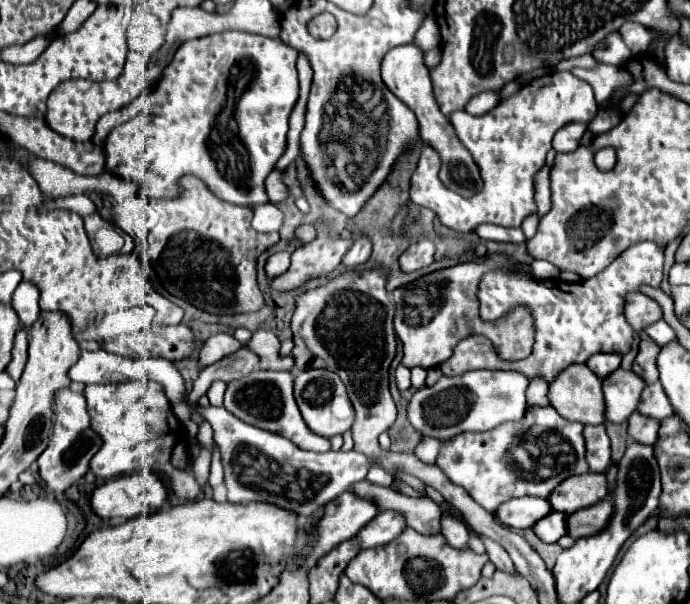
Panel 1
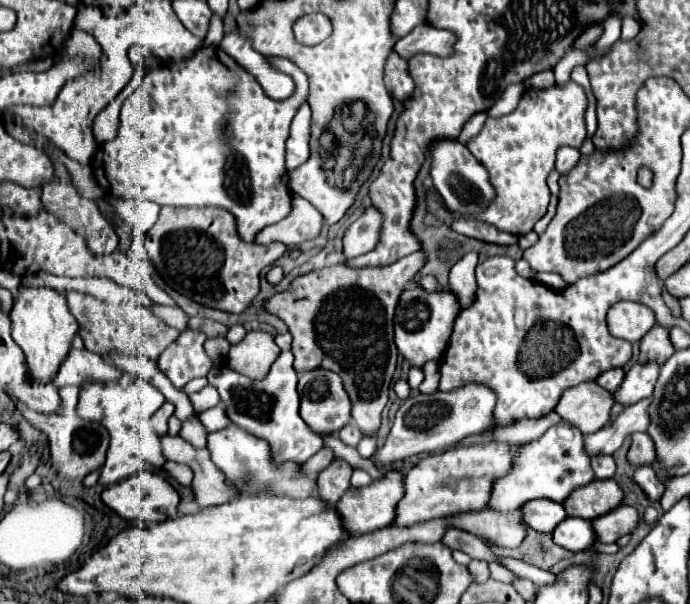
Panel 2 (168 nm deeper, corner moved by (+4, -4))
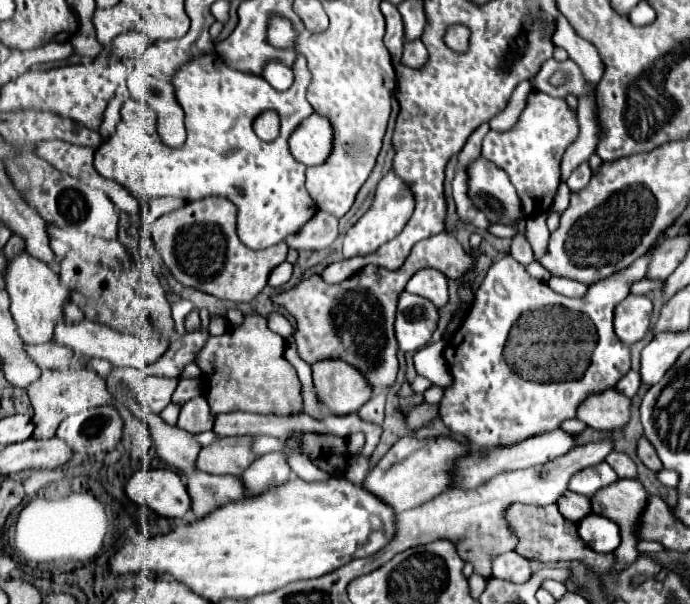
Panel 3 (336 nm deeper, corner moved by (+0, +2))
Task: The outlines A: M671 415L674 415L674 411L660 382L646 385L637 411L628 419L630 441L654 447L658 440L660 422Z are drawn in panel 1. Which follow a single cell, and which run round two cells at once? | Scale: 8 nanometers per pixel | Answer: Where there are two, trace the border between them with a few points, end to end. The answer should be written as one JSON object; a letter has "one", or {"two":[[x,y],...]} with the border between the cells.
{"A":{"two":[[637,410],[643,416],[653,418],[659,423]]}}

